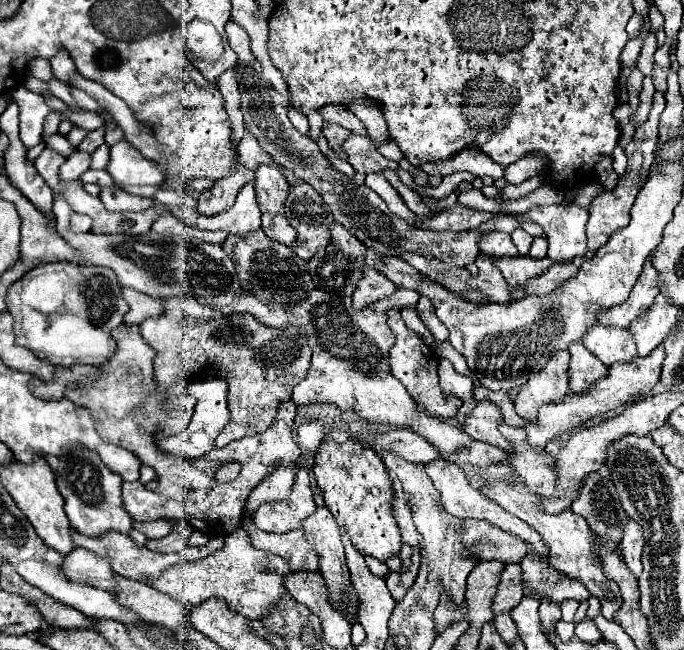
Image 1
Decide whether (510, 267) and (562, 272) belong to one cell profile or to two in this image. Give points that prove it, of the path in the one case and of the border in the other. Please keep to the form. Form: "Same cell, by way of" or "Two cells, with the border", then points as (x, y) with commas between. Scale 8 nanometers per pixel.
Two cells, with the border (525, 295), (521, 287), (524, 287), (528, 280), (546, 272), (553, 263)

